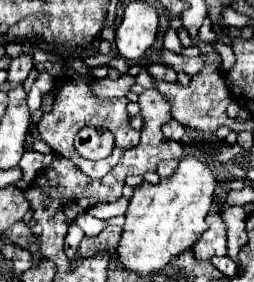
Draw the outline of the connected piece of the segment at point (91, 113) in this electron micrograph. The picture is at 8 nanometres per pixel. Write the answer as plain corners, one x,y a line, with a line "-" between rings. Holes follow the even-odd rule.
55,77
55,103
53,103
53,109
49,113
45,113
37,125
37,131
39,131
39,137
53,149
53,153
65,157
65,159
71,159
85,175
89,177
103,177
105,173
109,173
117,163
119,163
119,157
121,153
127,149
127,147
135,147
139,143
139,131
135,131
129,123
129,113
127,113
127,103
129,99
127,97
97,97
89,83
85,83
83,77
-
79,91
89,91
89,97
79,93
-
83,127
101,127
101,129
109,129
113,135
115,135
115,147
113,147
113,153
107,157
107,159
101,159
101,161
89,161
89,159
83,159
79,157
79,153
75,151
73,147
73,139
75,135
79,133
79,129

